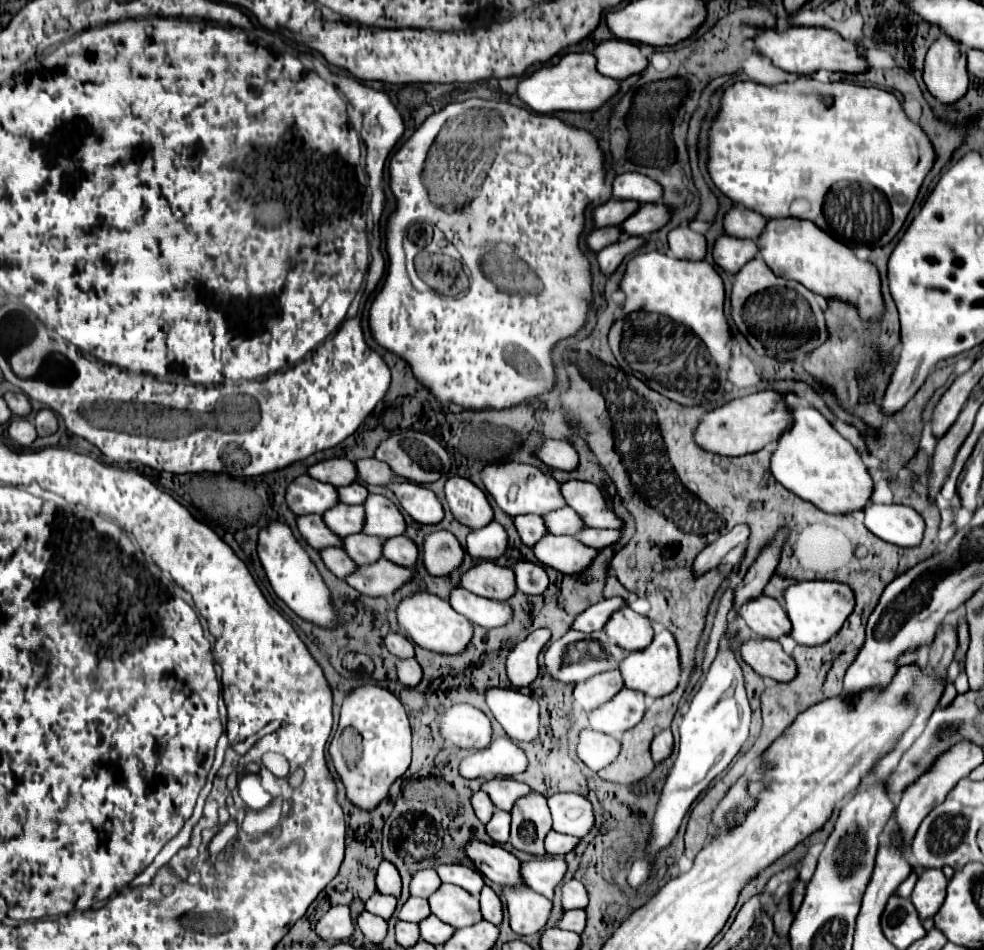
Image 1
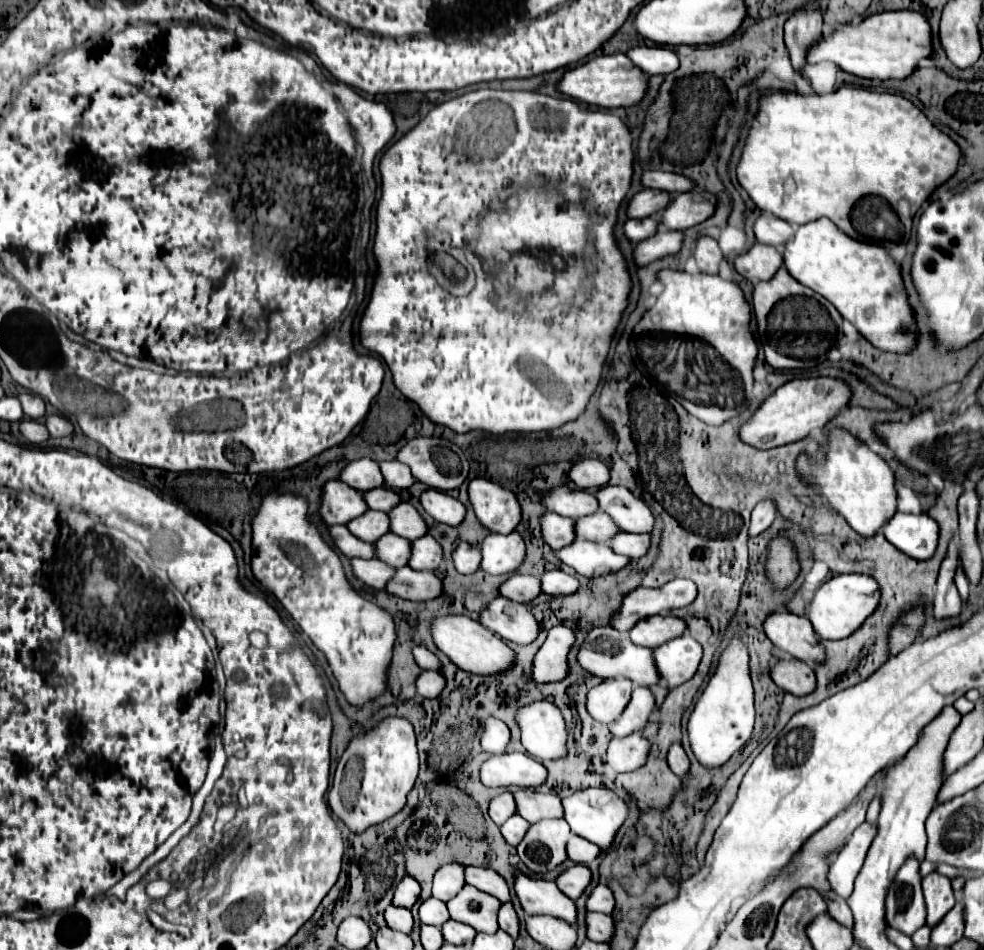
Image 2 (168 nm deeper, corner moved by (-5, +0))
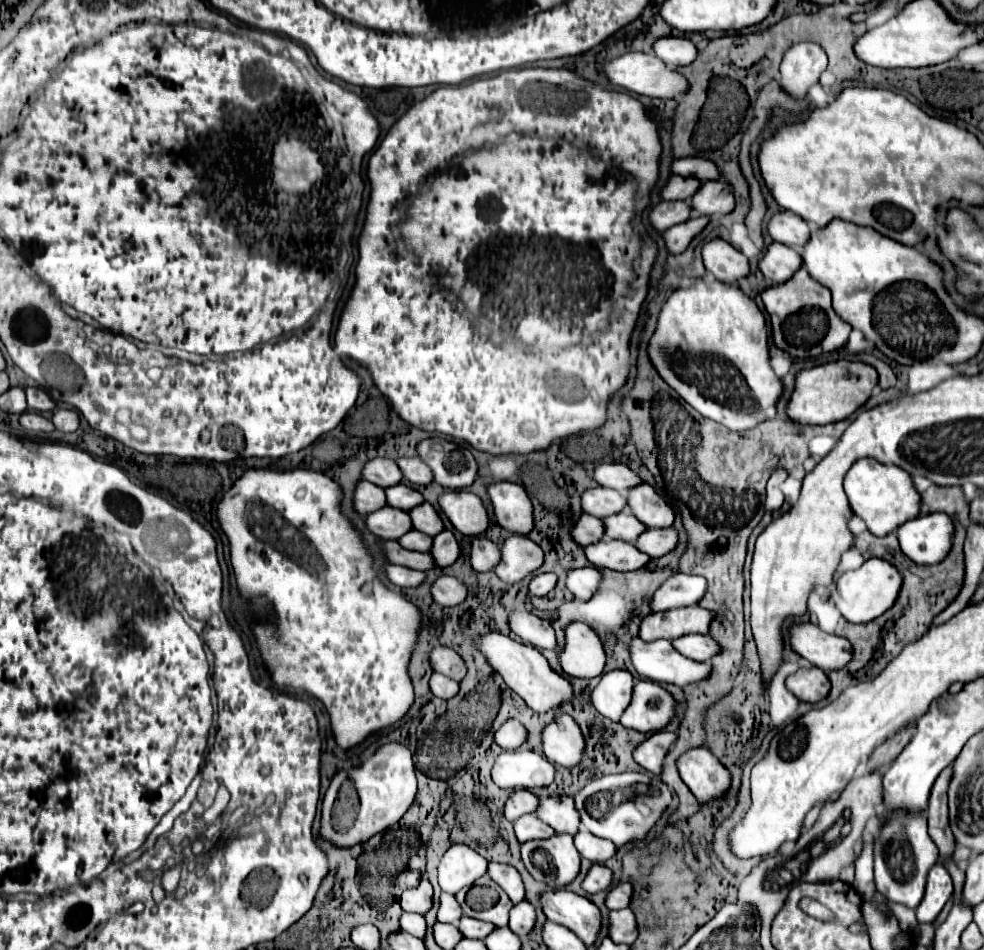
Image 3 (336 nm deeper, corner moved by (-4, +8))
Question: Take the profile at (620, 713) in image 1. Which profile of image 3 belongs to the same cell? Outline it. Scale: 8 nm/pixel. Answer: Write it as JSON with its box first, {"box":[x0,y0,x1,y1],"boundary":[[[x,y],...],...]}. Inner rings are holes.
{"box":[620,679,674,733],"boundary":[[[640,679],[634,685],[632,703],[624,711],[620,723],[628,729],[636,729],[640,733],[660,731],[668,725],[674,715],[674,699],[668,691],[664,691],[658,683]]]}

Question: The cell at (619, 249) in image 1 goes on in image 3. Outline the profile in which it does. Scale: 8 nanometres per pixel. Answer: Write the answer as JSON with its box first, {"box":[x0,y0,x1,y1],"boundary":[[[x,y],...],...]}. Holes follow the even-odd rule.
{"box":[662,215,708,253],"boundary":[[[696,215],[680,225],[674,225],[670,227],[668,231],[662,233],[662,239],[666,243],[666,249],[670,253],[684,253],[686,247],[690,245],[690,241],[694,239],[694,235],[698,235],[708,223],[708,217],[702,217],[702,215]]]}

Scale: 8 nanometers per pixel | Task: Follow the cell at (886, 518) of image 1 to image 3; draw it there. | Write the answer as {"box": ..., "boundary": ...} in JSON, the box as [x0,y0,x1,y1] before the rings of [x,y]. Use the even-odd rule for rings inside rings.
{"box":[896,513,954,565],"boundary":[[[928,513],[906,521],[896,533],[904,555],[914,563],[932,565],[948,555],[954,525],[946,513]]]}

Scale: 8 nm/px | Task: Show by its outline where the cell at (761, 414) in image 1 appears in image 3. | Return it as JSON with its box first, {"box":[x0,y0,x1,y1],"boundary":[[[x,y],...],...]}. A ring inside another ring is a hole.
{"box":[786,361,876,425],"boundary":[[[832,361],[812,369],[802,369],[794,377],[794,391],[786,401],[786,415],[792,423],[800,425],[828,425],[842,421],[866,403],[876,383],[876,369],[860,361]]]}

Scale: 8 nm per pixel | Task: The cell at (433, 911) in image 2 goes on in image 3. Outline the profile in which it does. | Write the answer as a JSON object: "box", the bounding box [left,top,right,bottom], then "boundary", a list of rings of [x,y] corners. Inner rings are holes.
{"box":[436,893,462,925],"boundary":[[[440,893],[440,907],[438,907],[438,913],[436,913],[436,919],[442,921],[442,923],[452,923],[456,925],[462,917],[462,911],[460,911],[460,905],[456,903],[454,895],[450,893]]]}

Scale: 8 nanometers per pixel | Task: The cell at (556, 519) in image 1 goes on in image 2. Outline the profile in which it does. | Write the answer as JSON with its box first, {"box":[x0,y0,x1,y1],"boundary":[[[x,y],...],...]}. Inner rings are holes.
{"box":[577,511,619,545],"boundary":[[[603,511],[577,519],[577,537],[581,539],[611,545],[611,539],[617,533],[619,533],[619,527],[613,525],[613,519],[609,519],[609,515],[605,515]]]}

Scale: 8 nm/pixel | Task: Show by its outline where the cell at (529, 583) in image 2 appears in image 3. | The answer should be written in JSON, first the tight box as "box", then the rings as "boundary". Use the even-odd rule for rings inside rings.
{"box":[528,573,556,597],"boundary":[[[554,573],[534,575],[534,577],[530,579],[530,583],[528,583],[528,593],[542,597],[542,595],[546,595],[546,593],[554,587],[554,583],[556,583],[556,575],[554,575]]]}

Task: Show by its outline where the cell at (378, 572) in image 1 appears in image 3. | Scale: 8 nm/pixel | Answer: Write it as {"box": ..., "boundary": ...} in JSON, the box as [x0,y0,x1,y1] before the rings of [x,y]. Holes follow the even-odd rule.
{"box":[430,575,466,607],"boundary":[[[442,575],[438,577],[432,587],[430,587],[432,599],[444,607],[454,607],[456,603],[460,603],[460,599],[464,599],[466,591],[464,591],[464,583],[460,583],[454,577]]]}

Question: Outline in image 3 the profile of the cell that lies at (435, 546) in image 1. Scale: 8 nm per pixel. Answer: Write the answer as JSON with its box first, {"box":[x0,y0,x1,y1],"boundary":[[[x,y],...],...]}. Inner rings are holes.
{"box":[470,537,500,571],"boundary":[[[474,537],[470,547],[470,565],[474,571],[490,571],[500,559],[500,551],[496,543],[488,541],[486,537]]]}

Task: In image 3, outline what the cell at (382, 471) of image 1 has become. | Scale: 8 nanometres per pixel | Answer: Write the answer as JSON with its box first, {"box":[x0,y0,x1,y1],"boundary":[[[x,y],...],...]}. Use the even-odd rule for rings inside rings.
{"box":[396,457,432,485],"boundary":[[[400,457],[400,459],[396,459],[396,465],[400,467],[404,479],[414,485],[426,485],[432,481],[430,467],[424,461],[420,461],[418,457]]]}

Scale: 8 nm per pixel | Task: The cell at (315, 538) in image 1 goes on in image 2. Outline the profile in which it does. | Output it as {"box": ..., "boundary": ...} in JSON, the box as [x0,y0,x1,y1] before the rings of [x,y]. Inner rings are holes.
{"box":[331,525,377,559],"boundary":[[[333,525],[331,527],[331,537],[335,539],[337,547],[341,549],[341,553],[345,553],[347,557],[361,557],[361,559],[377,559],[375,555],[375,545],[357,539],[355,535],[351,535],[351,531],[345,525]]]}

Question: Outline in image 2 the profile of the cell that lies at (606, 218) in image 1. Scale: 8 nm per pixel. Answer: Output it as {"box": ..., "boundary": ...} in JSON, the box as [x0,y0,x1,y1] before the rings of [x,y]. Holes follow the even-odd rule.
{"box":[627,189,671,219],"boundary":[[[645,189],[631,199],[627,213],[633,219],[643,219],[649,215],[661,213],[669,203],[671,203],[671,193],[657,191],[657,189]]]}

